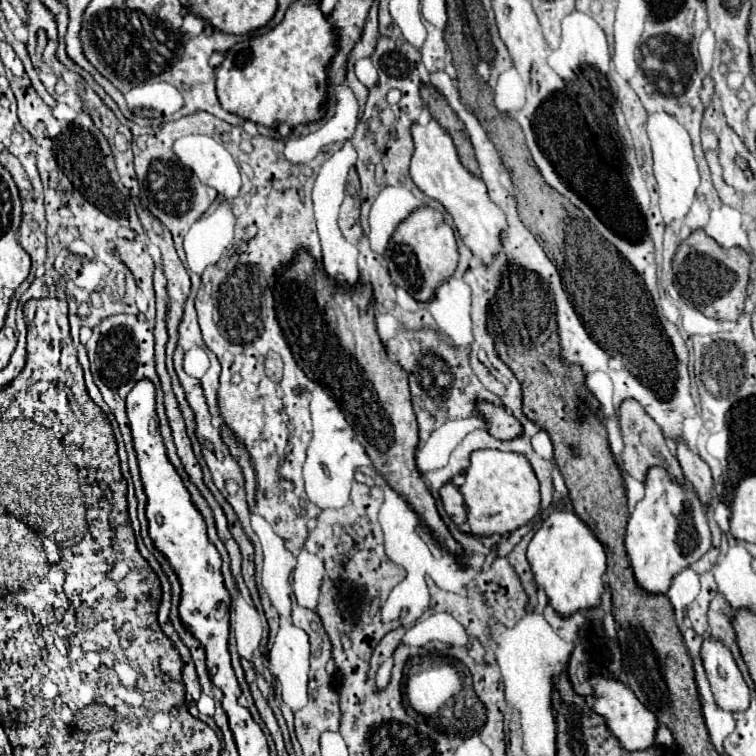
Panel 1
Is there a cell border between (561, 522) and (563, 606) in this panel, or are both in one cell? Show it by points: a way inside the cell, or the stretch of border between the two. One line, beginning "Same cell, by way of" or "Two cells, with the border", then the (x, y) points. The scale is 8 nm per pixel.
Same cell, by way of (560, 556)

